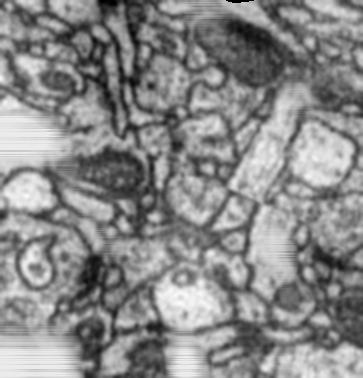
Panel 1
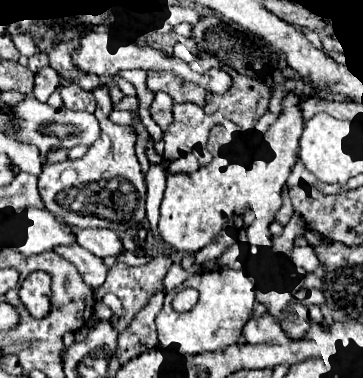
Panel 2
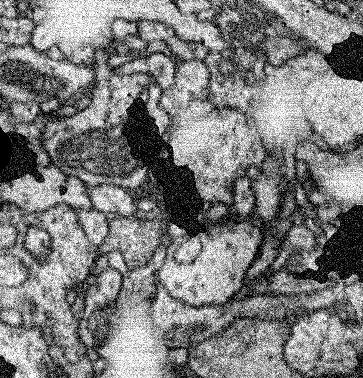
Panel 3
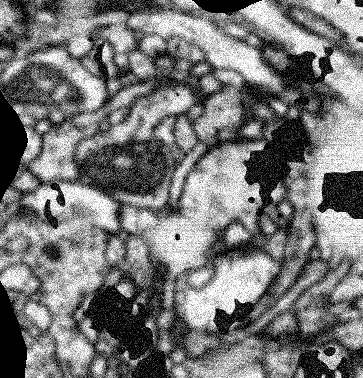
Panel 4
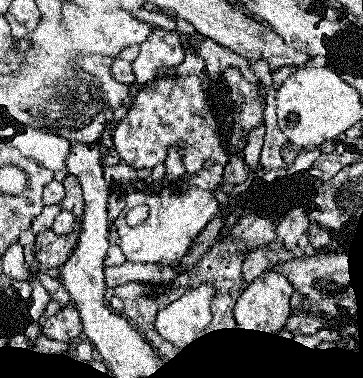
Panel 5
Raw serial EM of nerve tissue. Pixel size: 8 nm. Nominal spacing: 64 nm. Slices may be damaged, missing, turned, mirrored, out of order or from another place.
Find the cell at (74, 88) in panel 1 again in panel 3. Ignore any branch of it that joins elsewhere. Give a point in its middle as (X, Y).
(22, 72)

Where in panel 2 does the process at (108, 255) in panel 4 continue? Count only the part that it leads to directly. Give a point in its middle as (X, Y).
(93, 271)

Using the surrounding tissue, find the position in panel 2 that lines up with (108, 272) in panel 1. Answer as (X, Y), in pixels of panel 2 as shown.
(108, 302)

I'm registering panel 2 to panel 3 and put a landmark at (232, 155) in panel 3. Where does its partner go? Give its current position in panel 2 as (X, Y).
(232, 204)

